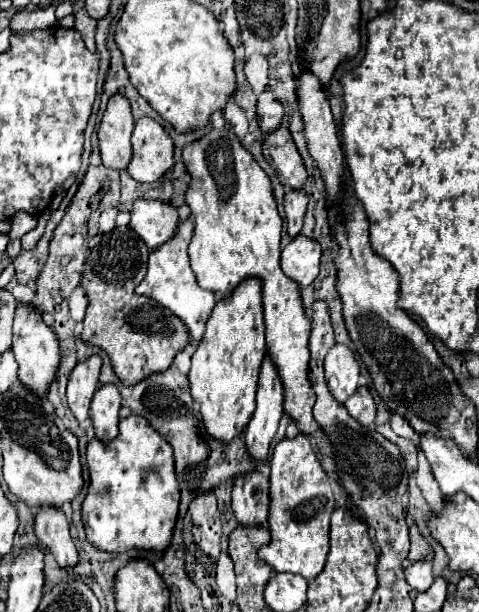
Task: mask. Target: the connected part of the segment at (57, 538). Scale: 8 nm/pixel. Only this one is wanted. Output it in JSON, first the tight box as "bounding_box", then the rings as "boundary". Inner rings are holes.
{"bounding_box":[36,508,78,570],"boundary":[[[40,508],[36,514],[36,536],[40,544],[54,554],[62,570],[74,570],[78,564],[78,548],[70,536],[70,524],[64,512],[52,512],[52,508]]]}

